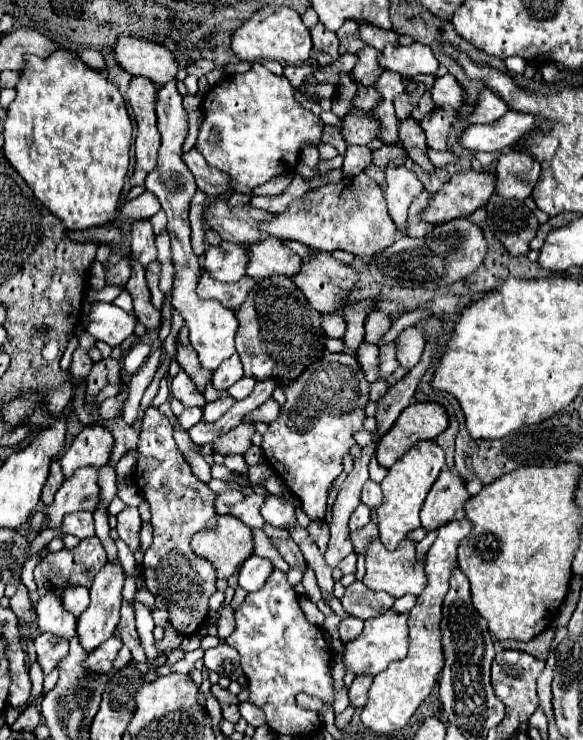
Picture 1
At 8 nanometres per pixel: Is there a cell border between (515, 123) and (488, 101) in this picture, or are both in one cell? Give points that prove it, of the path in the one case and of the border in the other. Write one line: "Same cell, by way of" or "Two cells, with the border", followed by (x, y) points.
Two cells, with the border (471, 124), (491, 124), (491, 122), (499, 121), (499, 118), (502, 118), (503, 114), (506, 114), (509, 110)

